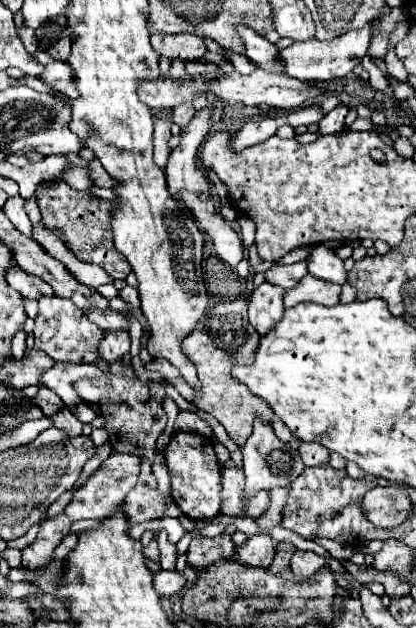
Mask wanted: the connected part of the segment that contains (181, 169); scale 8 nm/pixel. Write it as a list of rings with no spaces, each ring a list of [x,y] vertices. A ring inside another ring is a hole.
[[[206,94],[206,100],[208,100],[208,106],[204,106],[202,110],[198,110],[194,114],[194,118],[188,122],[188,126],[182,128],[180,132],[180,144],[178,148],[172,150],[170,158],[168,158],[168,164],[166,164],[166,182],[168,182],[168,190],[170,194],[178,200],[178,192],[180,190],[190,190],[190,192],[202,192],[204,198],[208,198],[210,194],[210,184],[208,184],[208,178],[206,178],[206,172],[198,166],[198,148],[204,140],[204,136],[210,134],[212,130],[212,114],[214,114],[214,108],[216,108],[216,102],[220,100],[216,94]]]

